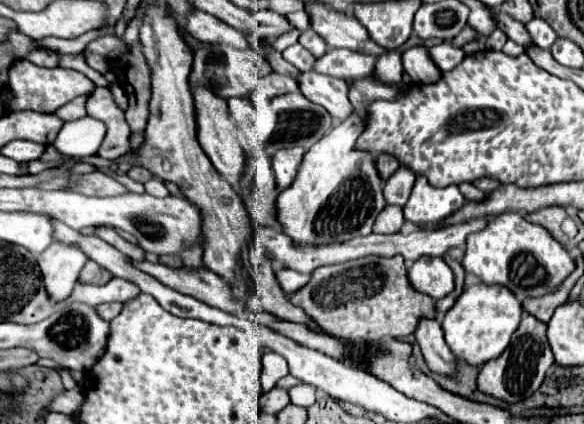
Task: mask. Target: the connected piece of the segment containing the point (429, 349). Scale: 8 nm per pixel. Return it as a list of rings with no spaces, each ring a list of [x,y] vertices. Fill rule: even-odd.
[[[423,318],[415,330],[415,338],[421,346],[421,354],[429,366],[431,372],[443,374],[443,376],[455,376],[457,374],[457,358],[449,350],[441,324],[437,320]]]

